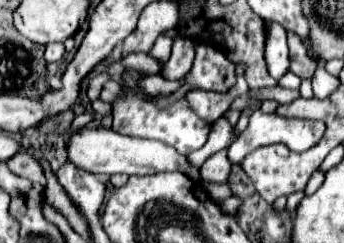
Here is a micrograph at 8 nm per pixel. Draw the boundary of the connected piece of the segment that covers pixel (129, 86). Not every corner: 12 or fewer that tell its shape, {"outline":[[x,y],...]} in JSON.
{"outline":[[123,70],[111,102],[113,130],[199,150],[211,124],[187,98],[159,108],[141,90],[147,74]]}

